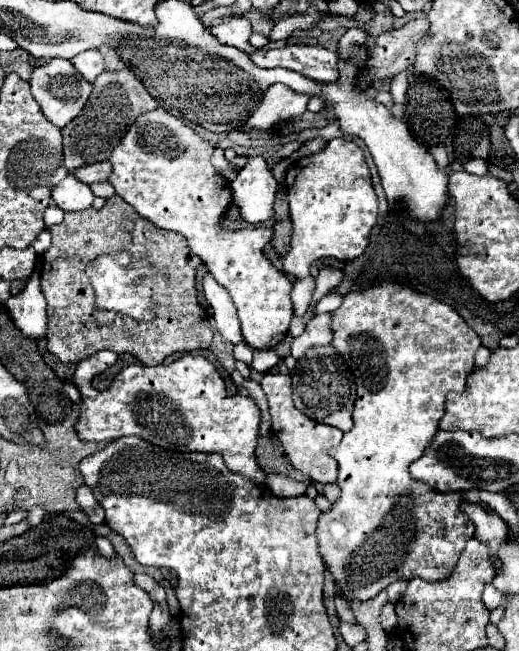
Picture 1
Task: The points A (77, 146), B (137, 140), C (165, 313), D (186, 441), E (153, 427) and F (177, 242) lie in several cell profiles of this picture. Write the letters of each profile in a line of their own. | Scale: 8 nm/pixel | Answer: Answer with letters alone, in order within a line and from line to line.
A
B
C F
D E

